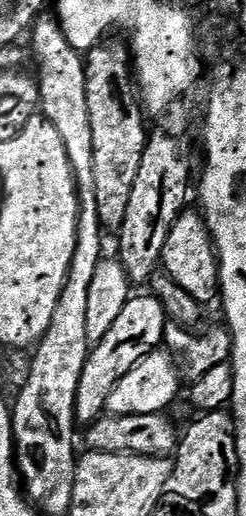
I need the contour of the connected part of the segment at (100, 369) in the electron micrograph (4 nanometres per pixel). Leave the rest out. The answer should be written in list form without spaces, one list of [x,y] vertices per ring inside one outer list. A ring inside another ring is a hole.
[[[154,294],[139,296],[132,295],[129,302],[125,302],[125,310],[121,310],[117,322],[113,323],[109,334],[105,334],[105,338],[101,338],[101,342],[94,345],[88,354],[88,360],[85,362],[83,371],[81,372],[80,385],[77,386],[75,423],[79,426],[91,425],[94,420],[98,420],[100,416],[107,412],[107,403],[109,402],[109,394],[113,394],[114,388],[111,384],[117,386],[117,382],[121,382],[121,378],[128,374],[129,370],[133,370],[133,366],[137,366],[137,362],[141,362],[141,358],[145,358],[150,354],[147,348],[156,351],[160,346],[155,343],[158,340],[164,343],[164,338],[159,332],[165,336],[166,324],[169,321],[165,309],[159,312],[159,305],[155,302],[158,297]]]

